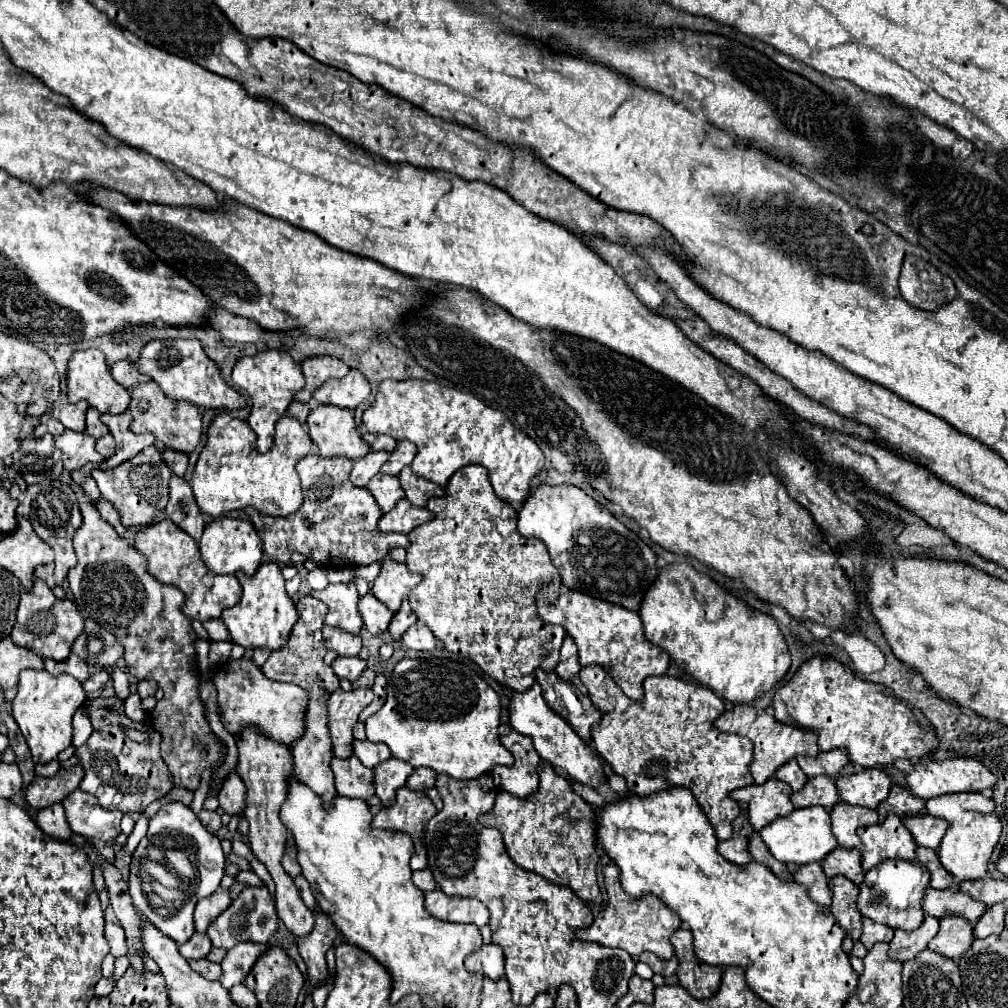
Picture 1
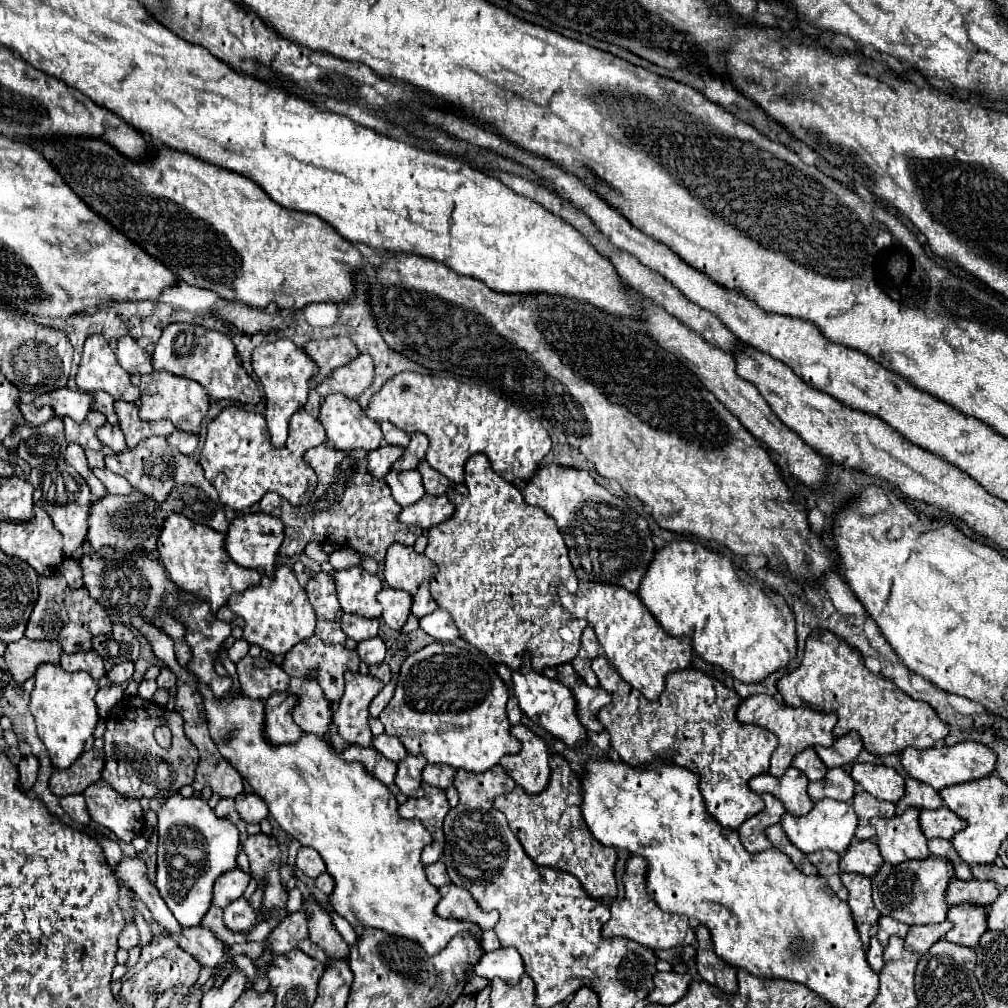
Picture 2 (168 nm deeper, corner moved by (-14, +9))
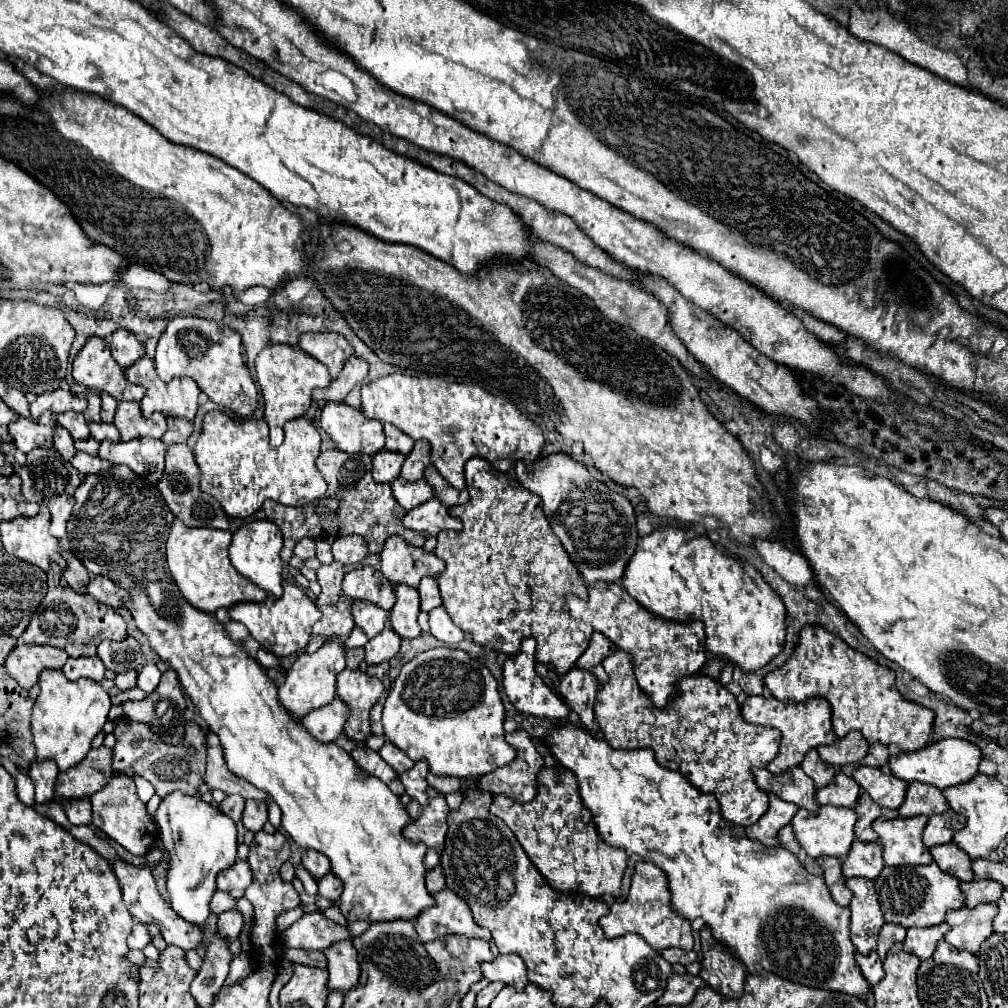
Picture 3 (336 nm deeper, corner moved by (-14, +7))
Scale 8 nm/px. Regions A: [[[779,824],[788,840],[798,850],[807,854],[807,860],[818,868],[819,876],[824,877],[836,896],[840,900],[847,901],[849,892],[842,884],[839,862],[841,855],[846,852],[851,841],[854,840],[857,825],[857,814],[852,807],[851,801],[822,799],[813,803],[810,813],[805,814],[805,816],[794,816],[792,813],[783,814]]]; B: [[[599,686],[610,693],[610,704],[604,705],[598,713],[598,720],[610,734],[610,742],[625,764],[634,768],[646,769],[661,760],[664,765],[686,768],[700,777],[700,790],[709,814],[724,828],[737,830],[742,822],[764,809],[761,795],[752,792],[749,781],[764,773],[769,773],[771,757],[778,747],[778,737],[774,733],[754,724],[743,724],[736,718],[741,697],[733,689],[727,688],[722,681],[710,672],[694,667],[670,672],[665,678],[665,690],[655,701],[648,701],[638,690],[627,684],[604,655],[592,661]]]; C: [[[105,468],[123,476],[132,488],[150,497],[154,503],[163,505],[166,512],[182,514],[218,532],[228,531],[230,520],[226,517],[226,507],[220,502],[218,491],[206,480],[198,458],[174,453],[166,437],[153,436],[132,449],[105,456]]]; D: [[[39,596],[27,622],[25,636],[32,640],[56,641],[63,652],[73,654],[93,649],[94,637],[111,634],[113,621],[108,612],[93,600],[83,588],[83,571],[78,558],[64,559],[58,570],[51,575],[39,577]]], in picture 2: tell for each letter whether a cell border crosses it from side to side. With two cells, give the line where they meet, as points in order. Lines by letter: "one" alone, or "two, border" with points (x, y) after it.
A: two, border (841, 854), (836, 851), (822, 849), (811, 851), (807, 855)
B: one
C: two, border (175, 453), (173, 455), (173, 487), (163, 504)
D: two, border (58, 569), (70, 587), (82, 588)

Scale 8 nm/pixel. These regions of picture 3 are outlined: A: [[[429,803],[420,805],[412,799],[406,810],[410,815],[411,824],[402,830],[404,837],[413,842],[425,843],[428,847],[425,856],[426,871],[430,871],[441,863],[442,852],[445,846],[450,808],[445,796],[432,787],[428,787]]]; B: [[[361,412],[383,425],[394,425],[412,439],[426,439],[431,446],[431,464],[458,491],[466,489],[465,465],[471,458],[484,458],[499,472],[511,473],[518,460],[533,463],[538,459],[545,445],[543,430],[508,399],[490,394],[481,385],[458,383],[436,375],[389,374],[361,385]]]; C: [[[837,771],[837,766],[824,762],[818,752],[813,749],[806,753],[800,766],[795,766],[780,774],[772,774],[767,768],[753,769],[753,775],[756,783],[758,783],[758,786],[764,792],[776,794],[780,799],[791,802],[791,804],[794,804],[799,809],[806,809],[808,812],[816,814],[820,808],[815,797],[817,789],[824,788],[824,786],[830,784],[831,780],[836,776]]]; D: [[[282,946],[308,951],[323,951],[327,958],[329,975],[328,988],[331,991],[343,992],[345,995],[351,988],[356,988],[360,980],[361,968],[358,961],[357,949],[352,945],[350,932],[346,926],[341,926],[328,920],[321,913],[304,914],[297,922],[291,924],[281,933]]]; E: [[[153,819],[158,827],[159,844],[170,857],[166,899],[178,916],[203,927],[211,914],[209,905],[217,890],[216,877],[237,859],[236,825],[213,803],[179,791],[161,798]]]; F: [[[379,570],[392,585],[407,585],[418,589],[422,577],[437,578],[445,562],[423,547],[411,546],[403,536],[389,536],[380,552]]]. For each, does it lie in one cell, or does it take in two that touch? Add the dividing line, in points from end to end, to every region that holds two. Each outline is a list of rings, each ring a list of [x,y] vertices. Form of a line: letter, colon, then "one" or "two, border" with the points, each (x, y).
A: one
B: one
C: two, border (800, 766), (811, 779), (816, 789)
D: two, border (350, 940), (343, 939), (332, 943), (323, 951)
E: one
F: one

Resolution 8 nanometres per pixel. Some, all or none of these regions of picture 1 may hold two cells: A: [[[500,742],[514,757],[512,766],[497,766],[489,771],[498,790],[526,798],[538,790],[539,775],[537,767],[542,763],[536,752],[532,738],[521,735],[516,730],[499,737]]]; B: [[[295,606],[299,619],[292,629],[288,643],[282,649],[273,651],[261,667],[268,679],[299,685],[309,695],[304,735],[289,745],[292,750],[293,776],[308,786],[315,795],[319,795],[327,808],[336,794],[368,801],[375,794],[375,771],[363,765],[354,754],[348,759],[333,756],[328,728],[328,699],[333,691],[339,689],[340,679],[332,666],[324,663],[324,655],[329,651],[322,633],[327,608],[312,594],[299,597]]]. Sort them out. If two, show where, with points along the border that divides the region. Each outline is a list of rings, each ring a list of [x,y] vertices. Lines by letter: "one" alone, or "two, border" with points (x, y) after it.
A: one
B: two, border (333, 756), (330, 759), (330, 768), (333, 775), (334, 788), (337, 793)

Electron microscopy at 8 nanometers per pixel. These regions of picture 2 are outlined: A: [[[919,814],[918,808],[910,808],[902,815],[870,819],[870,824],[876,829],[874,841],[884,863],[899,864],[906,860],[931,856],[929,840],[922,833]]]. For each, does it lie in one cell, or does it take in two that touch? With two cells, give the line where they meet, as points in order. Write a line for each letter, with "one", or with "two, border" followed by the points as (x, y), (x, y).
A: one

